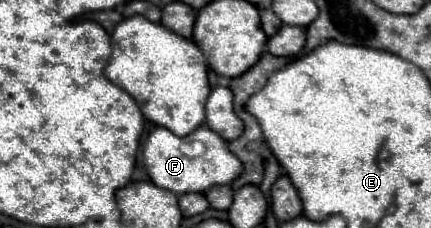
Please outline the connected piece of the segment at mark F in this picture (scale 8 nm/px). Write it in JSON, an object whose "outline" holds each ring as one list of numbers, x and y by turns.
{"outline":[[158,126,143,145,143,161,149,178,156,186,176,194,200,192,204,194,210,186,230,184,240,172,240,160,228,150,224,138,214,134,208,126,200,126,186,138,178,138,170,130]]}

